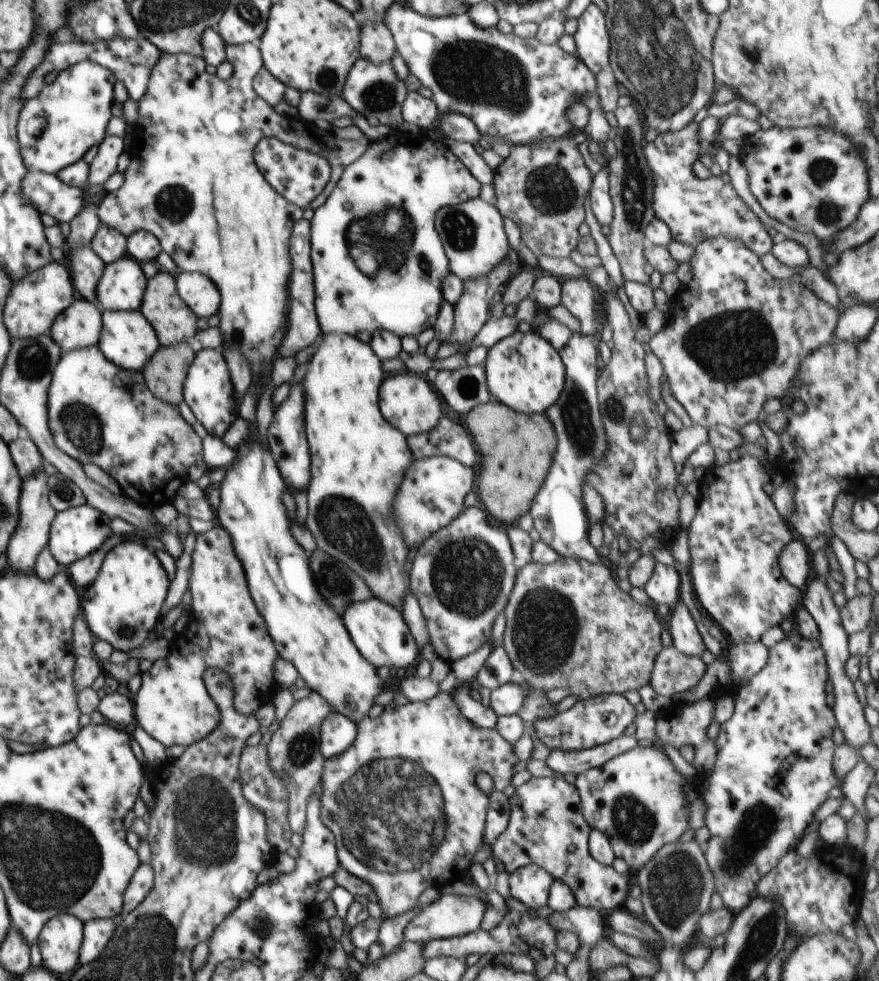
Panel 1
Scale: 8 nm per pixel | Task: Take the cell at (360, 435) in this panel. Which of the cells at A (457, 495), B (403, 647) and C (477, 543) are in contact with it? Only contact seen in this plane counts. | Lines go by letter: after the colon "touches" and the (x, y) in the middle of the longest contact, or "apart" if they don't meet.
A: touches (392, 508)
B: touches (387, 603)
C: touches (408, 579)

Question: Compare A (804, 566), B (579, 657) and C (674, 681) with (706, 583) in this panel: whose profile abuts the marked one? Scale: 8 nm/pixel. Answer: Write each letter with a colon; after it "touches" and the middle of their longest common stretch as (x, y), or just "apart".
A: touches (781, 570)
B: apart
C: apart

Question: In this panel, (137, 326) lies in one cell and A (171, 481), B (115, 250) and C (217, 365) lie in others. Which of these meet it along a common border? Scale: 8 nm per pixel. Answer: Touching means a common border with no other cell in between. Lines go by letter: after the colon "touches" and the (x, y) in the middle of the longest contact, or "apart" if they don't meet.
A: touches (114, 363)
B: apart
C: apart

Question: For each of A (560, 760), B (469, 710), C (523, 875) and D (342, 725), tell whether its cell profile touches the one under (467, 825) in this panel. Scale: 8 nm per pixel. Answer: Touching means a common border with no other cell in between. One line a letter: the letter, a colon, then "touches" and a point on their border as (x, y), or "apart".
A: apart
B: touches (467, 718)
C: apart
D: touches (347, 747)

